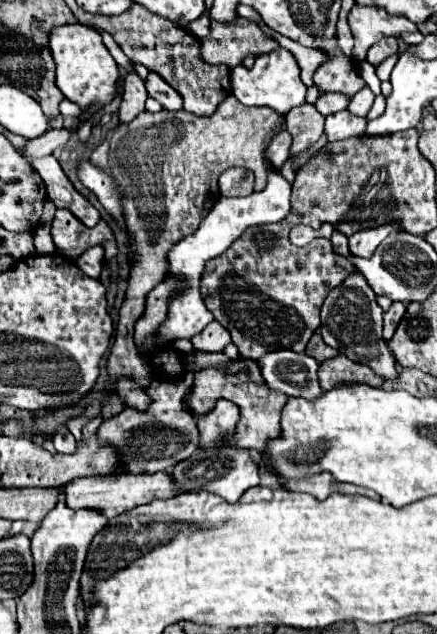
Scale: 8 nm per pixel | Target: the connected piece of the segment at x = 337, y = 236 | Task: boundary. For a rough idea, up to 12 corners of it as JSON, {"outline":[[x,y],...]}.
{"outline":[[334,231],[330,241],[334,253],[350,257],[348,237]]}

